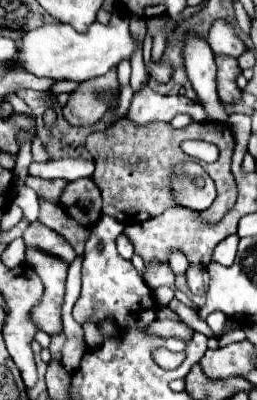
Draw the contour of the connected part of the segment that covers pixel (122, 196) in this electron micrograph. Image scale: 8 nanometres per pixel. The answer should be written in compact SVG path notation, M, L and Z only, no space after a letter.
M120 118L112 126L108 126L104 132L94 132L86 138L86 148L94 158L96 170L94 170L94 182L102 192L102 214L116 218L118 222L122 220L124 224L134 224L144 222L148 218L160 216L164 210L180 206L176 204L174 192L170 188L170 168L176 164L182 164L190 160L180 148L184 140L208 140L220 148L220 158L214 164L200 162L202 168L208 172L208 176L214 180L218 196L214 204L198 212L204 222L220 222L228 210L232 210L236 202L236 184L230 172L230 160L234 152L234 134L230 126L222 122L192 122L190 126L182 130L174 130L170 124L164 122L152 122L152 126L136 126L128 118Z

